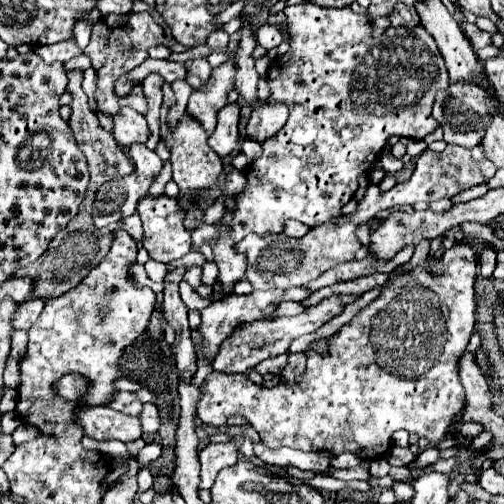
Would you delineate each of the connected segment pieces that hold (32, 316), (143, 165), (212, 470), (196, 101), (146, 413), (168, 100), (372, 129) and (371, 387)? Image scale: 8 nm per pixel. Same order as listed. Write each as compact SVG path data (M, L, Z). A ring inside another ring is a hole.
M31 299L31 301L25 301L19 305L17 313L15 313L15 329L23 329L23 331L29 331L29 327L33 327L33 323L41 317L41 311L43 311L43 299Z
M131 145L129 153L131 153L131 159L133 159L135 171L131 175L127 175L127 177L103 183L99 187L99 191L97 191L97 197L95 197L95 203L93 203L93 223L95 223L95 227L107 227L113 221L123 221L125 217L133 215L137 201L149 191L155 177L163 169L163 161L157 157L157 153L147 149L145 145Z
M211 443L199 451L201 489L209 489L223 467L237 463L237 447L233 443Z
M223 47L221 51L225 51L229 55L229 59L225 63L221 63L217 69L213 69L209 83L201 91L193 91L193 95L189 97L189 103L187 103L187 111L201 121L201 125L205 127L207 133L211 133L215 129L217 111L221 107L225 107L227 93L233 89L233 79L237 73L237 65L235 65L237 49Z
M145 403L143 405L143 411L141 411L139 419L141 419L141 427L145 433L154 433L154 429L157 431L157 427L159 427L159 413L153 407L153 403Z
M163 83L163 105L161 105L161 123L165 123L165 127L169 127L167 123L167 111L171 109L171 105L175 105L175 95L171 91L169 83Z
M303 3L285 7L283 13L287 17L291 49L271 61L267 71L271 95L267 103L285 103L289 107L289 119L277 135L263 143L263 155L247 169L245 191L235 197L235 211L227 211L225 219L221 221L233 229L231 235L223 235L213 245L215 263L219 267L217 279L221 281L225 295L229 295L233 285L243 279L247 267L245 255L233 249L237 241L251 231L259 235L277 233L287 219L297 219L307 227L317 227L321 223L339 219L343 215L341 209L359 189L357 177L373 167L377 161L375 155L381 153L389 137L399 135L407 139L423 139L439 127L431 115L435 93L449 89L451 85L443 55L439 53L433 37L421 25L413 29L387 27L383 35L375 37L369 15L357 15L349 7L329 9L317 7L315 3Z
M461 241L443 253L441 277L431 277L433 267L427 267L427 263L419 263L407 275L389 281L387 289L383 287L383 293L373 303L361 309L347 325L341 327L337 335L329 339L331 345L329 357L311 355L307 359L305 379L301 379L293 387L281 383L273 389L267 389L247 381L247 375L221 373L221 371L209 373L203 381L205 395L197 405L199 419L205 425L221 427L227 425L229 417L241 415L257 429L263 445L269 449L287 445L301 451L327 449L333 455L351 451L363 459L381 457L389 449L391 435L397 429L407 429L409 433L417 433L419 437L425 437L431 443L443 441L455 415L463 411L463 401L465 401L465 391L457 375L457 361L469 343L475 323L473 285L477 277L479 255L481 251L473 243ZM399 409L405 409L403 419L399 417Z

